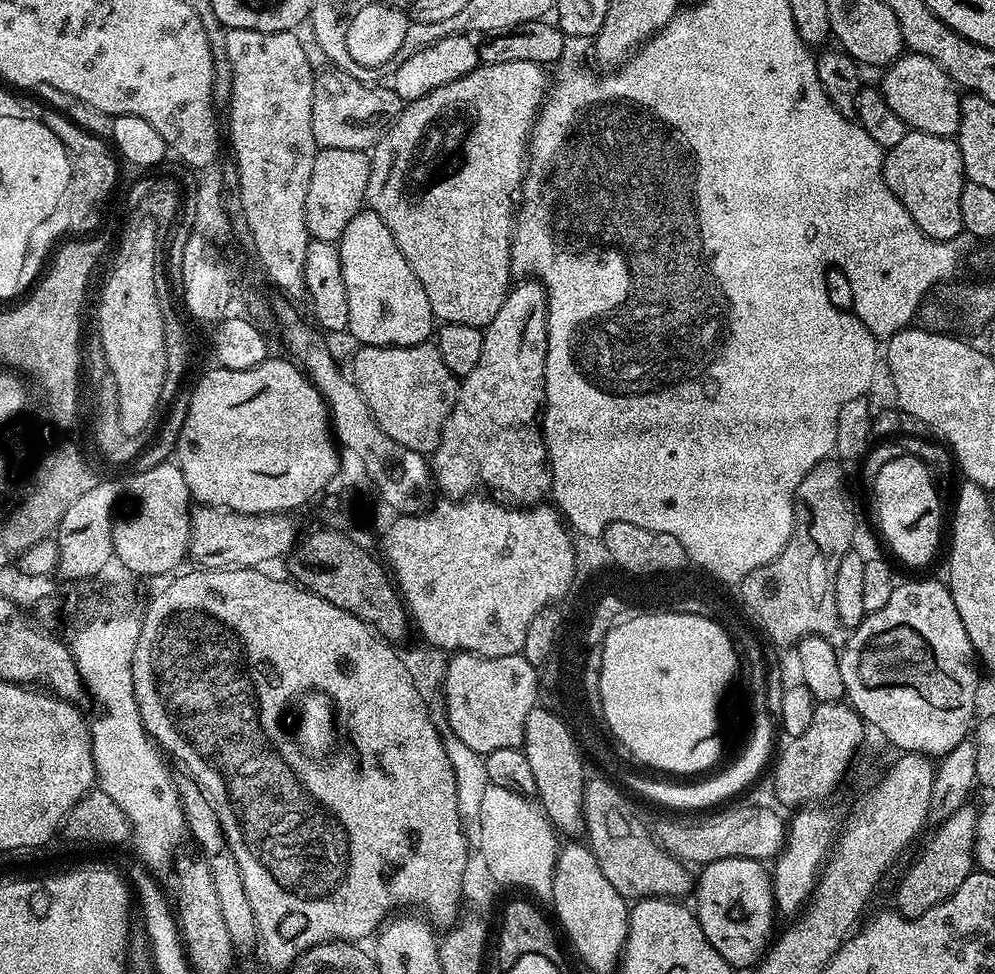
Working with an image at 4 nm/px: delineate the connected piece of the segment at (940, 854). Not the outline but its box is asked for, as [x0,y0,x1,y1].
[896,806,978,918]

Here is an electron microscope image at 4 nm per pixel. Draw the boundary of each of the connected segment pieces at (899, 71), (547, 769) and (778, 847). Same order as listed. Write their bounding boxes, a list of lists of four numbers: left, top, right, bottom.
[[878,51,962,137],[524,710,586,838],[658,808,786,866]]

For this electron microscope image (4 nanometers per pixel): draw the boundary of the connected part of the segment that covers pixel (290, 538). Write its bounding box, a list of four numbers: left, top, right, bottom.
[188,506,298,568]

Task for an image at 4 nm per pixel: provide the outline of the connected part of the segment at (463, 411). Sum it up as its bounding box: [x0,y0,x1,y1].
[434,278,552,506]

